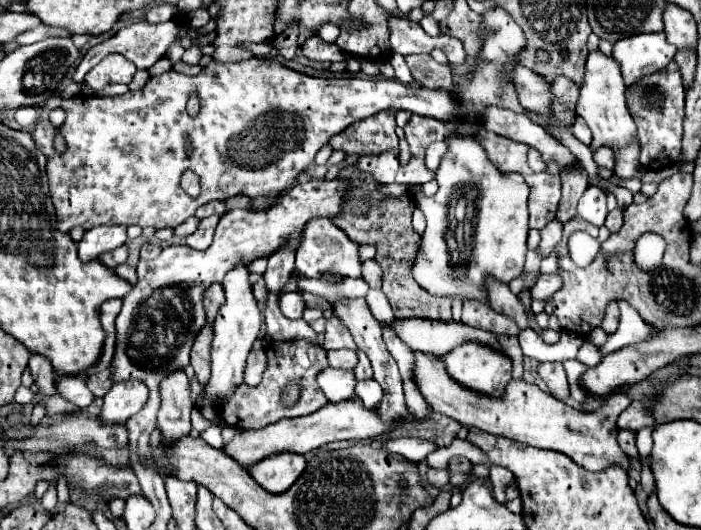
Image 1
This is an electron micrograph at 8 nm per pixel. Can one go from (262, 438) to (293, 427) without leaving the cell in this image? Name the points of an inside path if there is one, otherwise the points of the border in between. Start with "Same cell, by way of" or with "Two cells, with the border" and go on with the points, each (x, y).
Same cell, by way of (277, 438)

